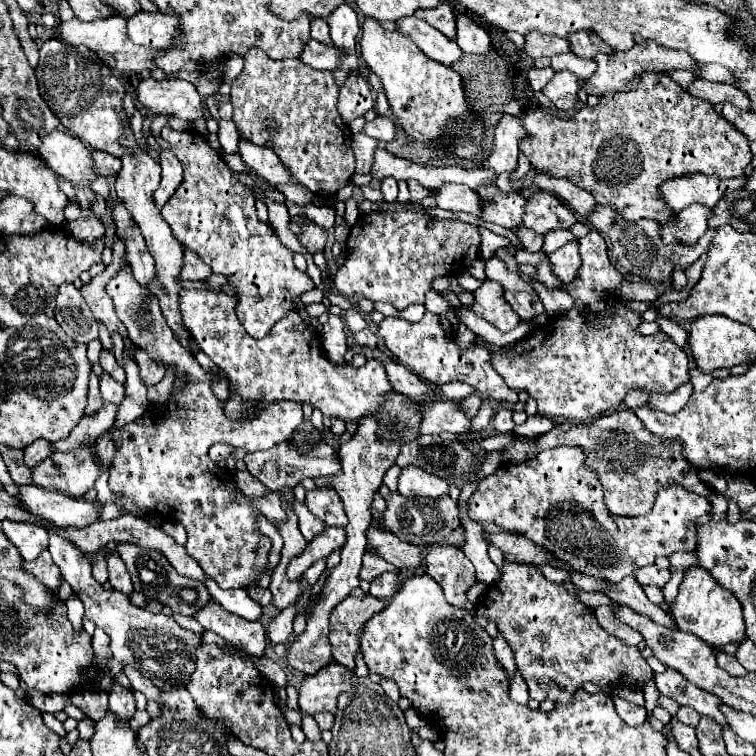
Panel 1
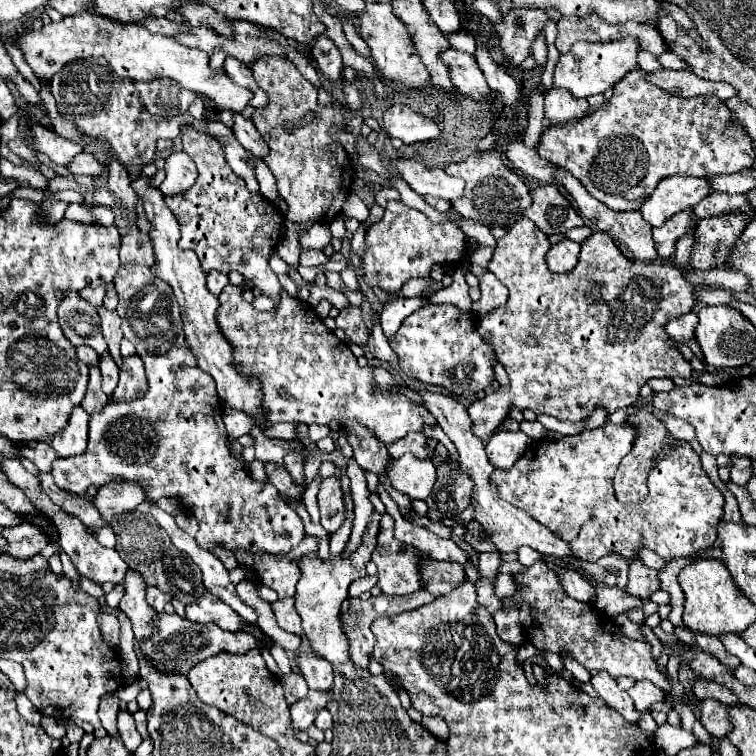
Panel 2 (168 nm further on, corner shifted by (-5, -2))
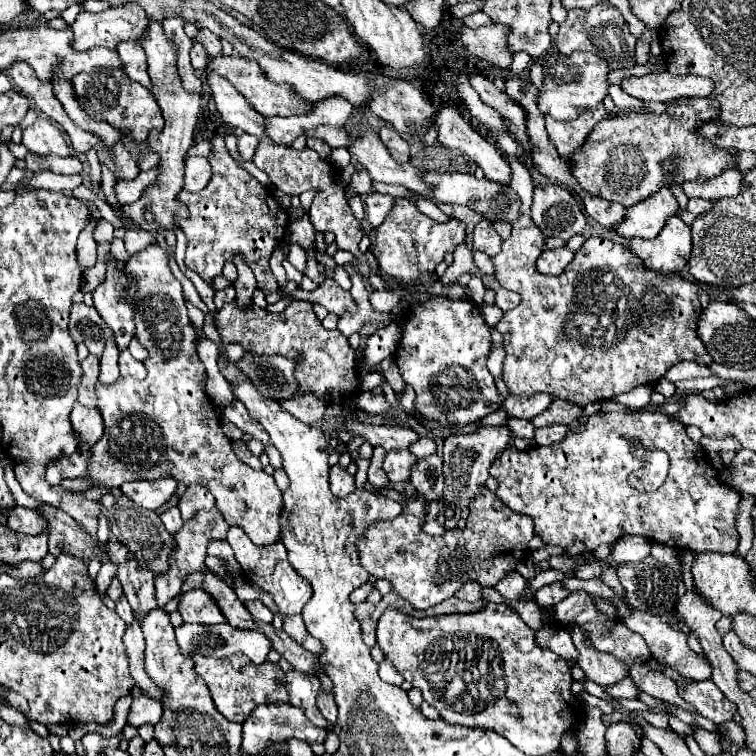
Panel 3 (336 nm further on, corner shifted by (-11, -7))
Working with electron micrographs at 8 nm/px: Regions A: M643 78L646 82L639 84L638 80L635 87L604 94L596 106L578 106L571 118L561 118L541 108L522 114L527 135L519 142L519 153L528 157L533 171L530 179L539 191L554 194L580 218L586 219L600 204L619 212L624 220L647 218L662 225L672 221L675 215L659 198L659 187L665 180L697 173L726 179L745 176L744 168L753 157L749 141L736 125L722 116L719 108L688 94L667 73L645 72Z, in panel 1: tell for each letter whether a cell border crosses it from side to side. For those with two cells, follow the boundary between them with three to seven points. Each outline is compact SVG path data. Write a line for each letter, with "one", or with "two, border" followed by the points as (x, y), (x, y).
A: two, border (533, 172), (535, 170), (547, 171), (556, 176), (567, 177), (586, 190), (597, 203)

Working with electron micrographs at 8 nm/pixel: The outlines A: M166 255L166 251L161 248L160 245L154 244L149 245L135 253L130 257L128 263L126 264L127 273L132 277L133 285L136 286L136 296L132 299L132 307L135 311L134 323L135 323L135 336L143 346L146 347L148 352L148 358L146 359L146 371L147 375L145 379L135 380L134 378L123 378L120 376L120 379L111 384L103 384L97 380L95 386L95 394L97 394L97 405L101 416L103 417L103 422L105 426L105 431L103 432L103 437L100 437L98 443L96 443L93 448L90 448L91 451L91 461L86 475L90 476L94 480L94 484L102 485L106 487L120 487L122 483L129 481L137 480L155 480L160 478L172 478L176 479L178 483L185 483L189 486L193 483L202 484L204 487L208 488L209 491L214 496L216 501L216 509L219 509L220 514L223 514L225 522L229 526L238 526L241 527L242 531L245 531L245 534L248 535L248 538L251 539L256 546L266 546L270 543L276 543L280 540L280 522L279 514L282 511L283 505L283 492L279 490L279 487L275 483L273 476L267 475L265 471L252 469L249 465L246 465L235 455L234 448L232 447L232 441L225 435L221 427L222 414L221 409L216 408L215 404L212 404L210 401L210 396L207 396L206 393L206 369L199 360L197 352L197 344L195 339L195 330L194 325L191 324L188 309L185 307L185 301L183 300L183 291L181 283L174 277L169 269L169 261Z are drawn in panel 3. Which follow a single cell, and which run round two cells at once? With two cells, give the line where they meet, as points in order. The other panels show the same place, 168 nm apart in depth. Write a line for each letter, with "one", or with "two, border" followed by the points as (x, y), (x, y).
A: one

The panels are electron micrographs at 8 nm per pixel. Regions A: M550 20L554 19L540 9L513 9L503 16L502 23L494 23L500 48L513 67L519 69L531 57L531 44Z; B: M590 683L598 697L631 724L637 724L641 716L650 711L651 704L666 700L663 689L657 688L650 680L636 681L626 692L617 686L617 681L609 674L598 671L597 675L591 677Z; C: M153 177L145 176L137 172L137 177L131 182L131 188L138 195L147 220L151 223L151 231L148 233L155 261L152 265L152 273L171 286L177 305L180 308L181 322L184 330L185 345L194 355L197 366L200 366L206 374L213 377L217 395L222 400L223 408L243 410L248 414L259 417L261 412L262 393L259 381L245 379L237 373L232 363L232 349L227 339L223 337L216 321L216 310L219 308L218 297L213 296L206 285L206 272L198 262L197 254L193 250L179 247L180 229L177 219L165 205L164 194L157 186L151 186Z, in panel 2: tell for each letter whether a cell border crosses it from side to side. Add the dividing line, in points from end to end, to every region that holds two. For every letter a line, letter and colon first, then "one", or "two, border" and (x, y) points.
A: one
B: two, border (628, 692), (634, 705), (639, 710), (645, 711)
C: one

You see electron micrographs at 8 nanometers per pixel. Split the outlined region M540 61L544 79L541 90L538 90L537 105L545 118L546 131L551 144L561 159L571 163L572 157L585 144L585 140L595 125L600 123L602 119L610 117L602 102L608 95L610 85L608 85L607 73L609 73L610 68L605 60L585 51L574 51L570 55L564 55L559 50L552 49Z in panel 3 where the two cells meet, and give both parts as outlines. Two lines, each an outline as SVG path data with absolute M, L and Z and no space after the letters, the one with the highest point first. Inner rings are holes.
M552 49L541 58L544 79L541 90L538 90L537 105L543 116L565 121L578 117L580 111L595 109L608 95L607 73L610 68L605 60L591 52L574 51L564 55Z
M603 102L598 103L595 109L580 111L578 117L572 120L560 121L552 119L549 115L544 116L551 144L561 159L568 163L572 162L574 154L585 144L595 125L609 117L610 114L605 110Z

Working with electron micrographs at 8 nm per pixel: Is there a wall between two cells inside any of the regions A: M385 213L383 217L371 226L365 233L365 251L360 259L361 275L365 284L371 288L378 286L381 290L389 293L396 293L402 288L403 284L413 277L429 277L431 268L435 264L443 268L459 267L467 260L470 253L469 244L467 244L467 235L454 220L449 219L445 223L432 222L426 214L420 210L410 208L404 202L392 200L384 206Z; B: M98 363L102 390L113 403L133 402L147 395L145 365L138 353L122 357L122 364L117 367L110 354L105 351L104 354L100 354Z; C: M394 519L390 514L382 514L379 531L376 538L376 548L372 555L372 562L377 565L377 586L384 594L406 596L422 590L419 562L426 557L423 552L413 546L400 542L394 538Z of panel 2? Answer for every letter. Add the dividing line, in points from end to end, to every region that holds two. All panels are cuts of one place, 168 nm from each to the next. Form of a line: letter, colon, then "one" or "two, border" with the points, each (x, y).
A: one
B: two, border (120, 367), (118, 381), (110, 396)
C: one

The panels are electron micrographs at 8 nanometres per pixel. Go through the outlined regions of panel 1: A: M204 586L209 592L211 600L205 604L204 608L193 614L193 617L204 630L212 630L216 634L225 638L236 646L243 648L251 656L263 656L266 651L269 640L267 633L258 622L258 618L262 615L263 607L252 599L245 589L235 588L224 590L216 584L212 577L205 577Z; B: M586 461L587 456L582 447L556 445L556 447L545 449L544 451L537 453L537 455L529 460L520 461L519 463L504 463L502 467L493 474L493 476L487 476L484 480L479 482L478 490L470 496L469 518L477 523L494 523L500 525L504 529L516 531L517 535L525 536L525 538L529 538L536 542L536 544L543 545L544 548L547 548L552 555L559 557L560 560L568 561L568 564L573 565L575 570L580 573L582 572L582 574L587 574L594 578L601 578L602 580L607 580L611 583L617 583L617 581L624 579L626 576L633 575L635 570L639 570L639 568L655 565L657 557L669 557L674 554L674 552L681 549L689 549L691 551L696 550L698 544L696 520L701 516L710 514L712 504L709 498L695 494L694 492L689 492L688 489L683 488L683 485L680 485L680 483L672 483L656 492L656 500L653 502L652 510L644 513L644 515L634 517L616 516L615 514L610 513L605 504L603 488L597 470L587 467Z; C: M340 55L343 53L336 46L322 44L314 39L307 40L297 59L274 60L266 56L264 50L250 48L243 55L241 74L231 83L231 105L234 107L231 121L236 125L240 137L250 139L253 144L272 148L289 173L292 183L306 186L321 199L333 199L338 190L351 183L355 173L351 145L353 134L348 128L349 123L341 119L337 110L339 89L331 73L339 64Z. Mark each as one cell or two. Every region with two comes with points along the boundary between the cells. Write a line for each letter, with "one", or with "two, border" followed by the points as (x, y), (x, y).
A: two, border (211, 600), (216, 601), (232, 613), (257, 621)
B: one
C: two, border (296, 59), (309, 67), (330, 71)

